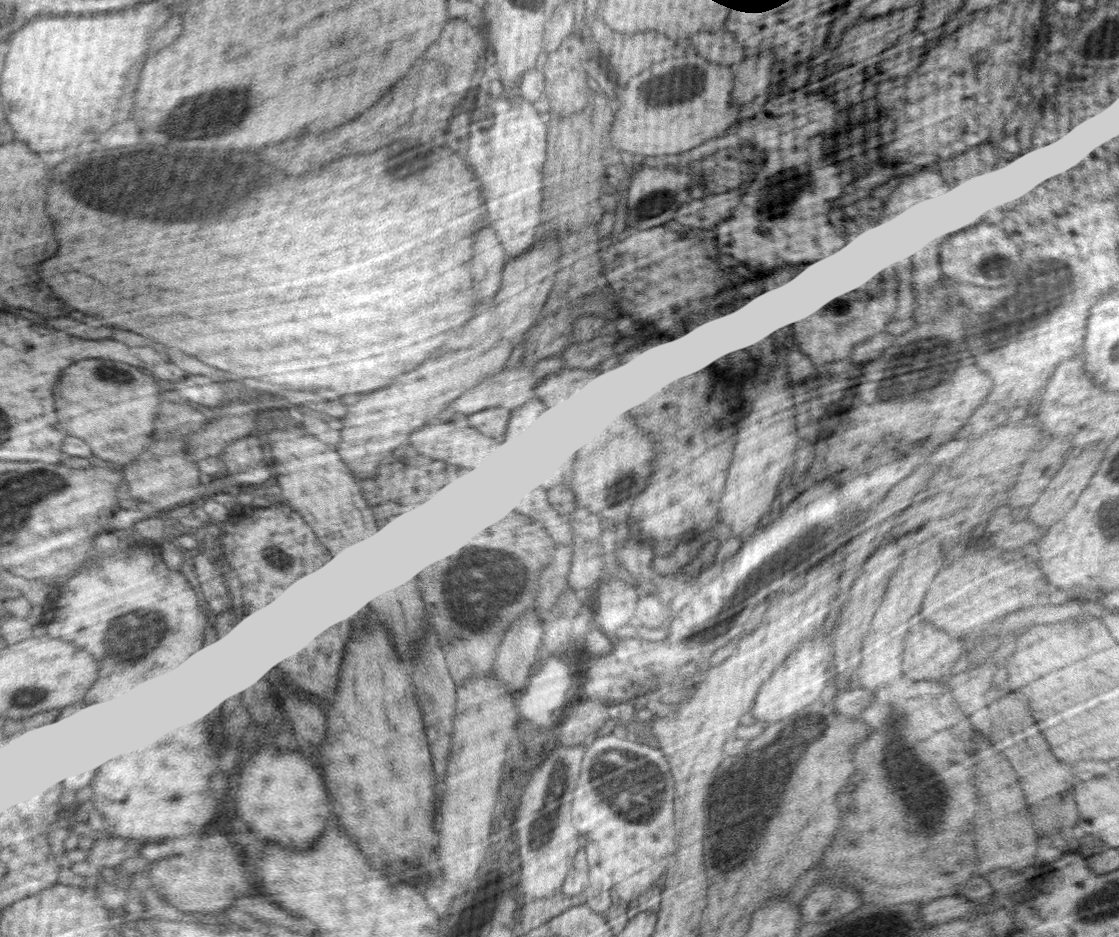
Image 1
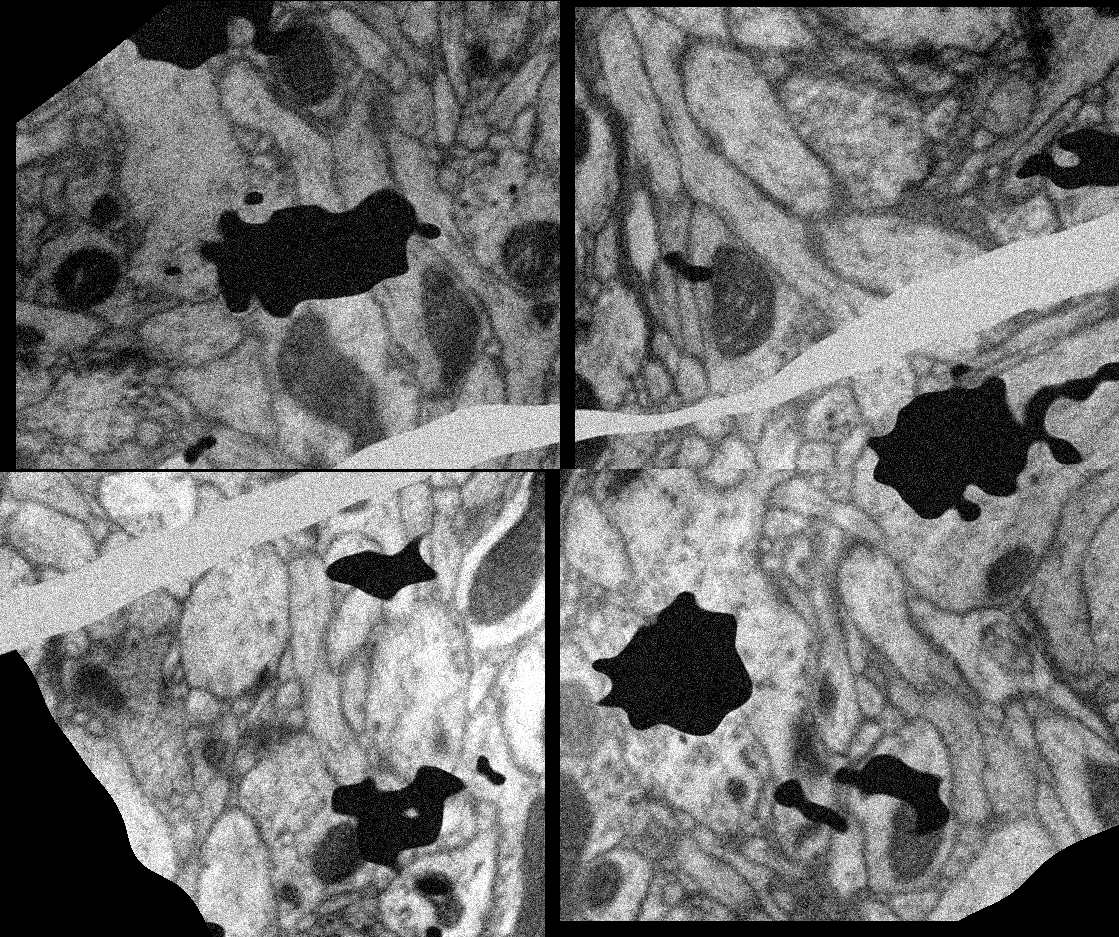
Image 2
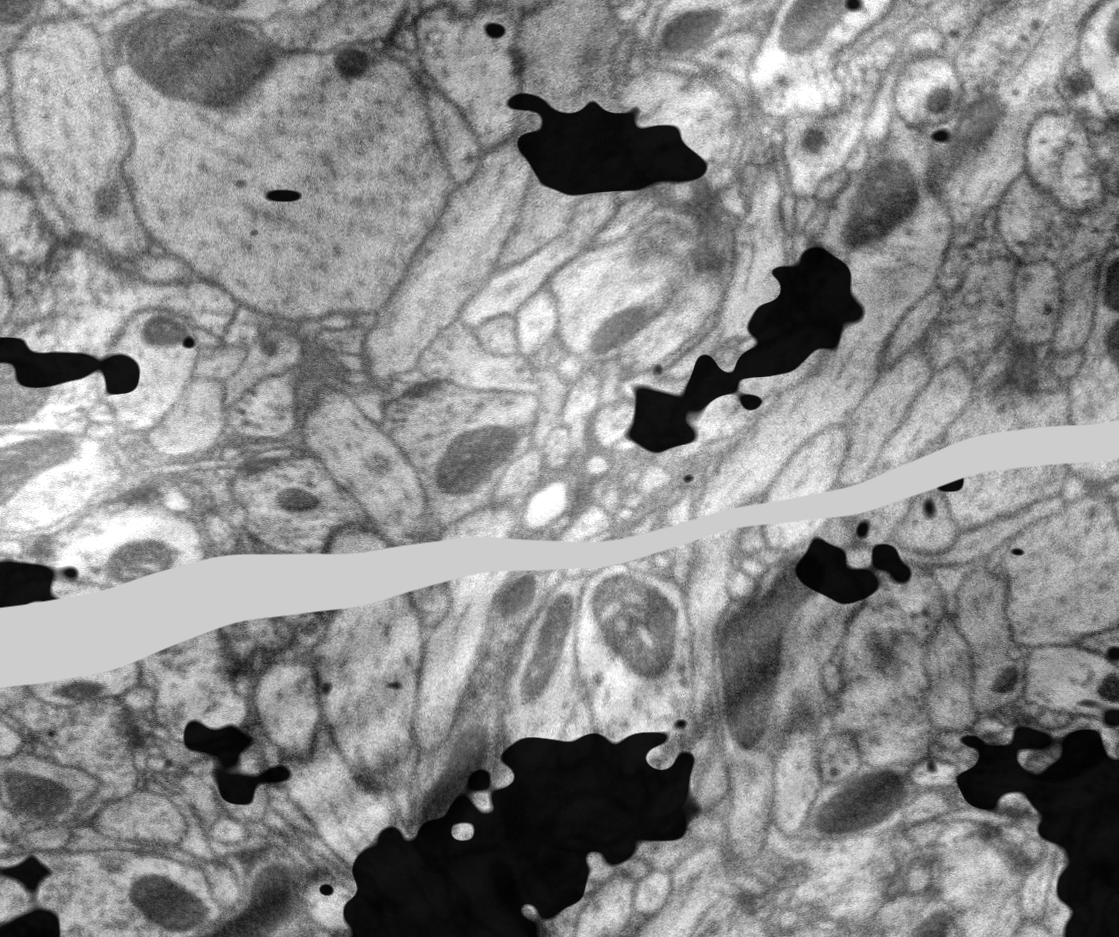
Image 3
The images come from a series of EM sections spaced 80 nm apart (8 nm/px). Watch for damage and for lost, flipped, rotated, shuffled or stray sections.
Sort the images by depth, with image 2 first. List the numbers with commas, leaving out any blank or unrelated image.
2, 1, 3

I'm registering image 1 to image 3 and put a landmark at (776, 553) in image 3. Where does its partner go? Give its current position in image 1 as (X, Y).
(778, 715)

